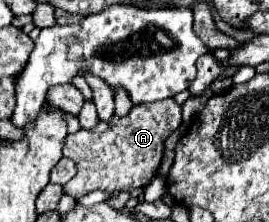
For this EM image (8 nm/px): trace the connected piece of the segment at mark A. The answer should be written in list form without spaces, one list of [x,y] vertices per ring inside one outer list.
[[[174,100],[154,104],[138,104],[126,116],[114,114],[110,124],[98,120],[96,128],[80,128],[66,136],[64,156],[76,162],[76,176],[64,184],[64,192],[72,198],[82,198],[94,190],[112,194],[114,190],[130,192],[132,188],[146,186],[160,168],[164,140],[182,124],[182,108]]]

